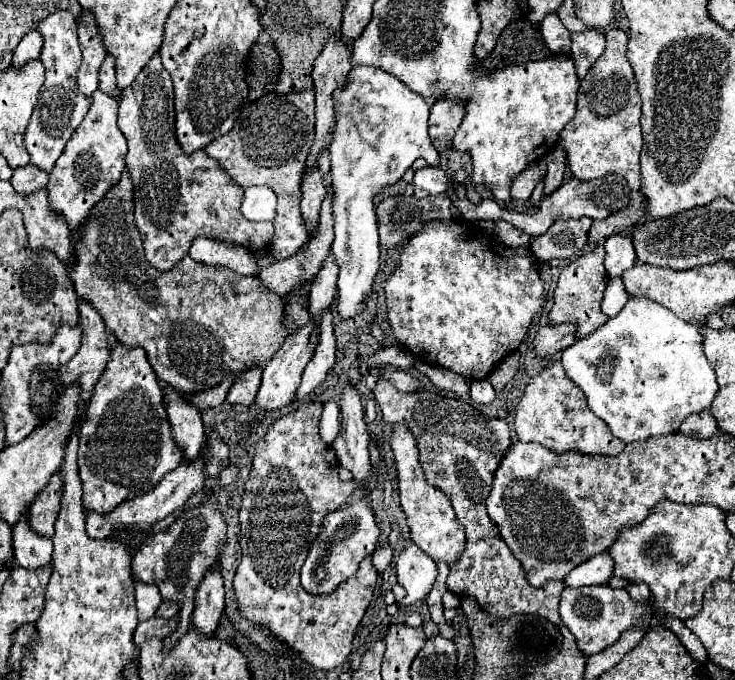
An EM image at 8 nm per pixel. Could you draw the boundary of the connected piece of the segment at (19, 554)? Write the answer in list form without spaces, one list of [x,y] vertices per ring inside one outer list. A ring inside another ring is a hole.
[[[21,513],[21,519],[11,529],[13,529],[13,559],[17,561],[17,565],[37,569],[51,561],[53,553],[51,539],[31,529],[27,513]]]

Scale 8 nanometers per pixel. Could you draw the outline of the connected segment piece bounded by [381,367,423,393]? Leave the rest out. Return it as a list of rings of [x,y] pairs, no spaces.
[[[387,367],[385,371],[381,371],[381,377],[393,381],[393,385],[397,387],[397,391],[401,393],[415,393],[415,391],[421,391],[421,383],[407,371],[401,371],[401,369],[391,369]]]

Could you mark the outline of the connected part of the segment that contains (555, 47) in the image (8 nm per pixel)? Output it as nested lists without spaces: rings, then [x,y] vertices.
[[[557,13],[545,15],[545,19],[541,21],[541,33],[543,33],[543,39],[545,39],[547,47],[549,47],[553,53],[557,53],[557,55],[571,53],[569,33],[567,33],[565,25],[559,21]]]

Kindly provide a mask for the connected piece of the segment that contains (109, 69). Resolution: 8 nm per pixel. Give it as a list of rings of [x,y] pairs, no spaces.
[[[105,57],[101,69],[99,69],[99,89],[107,95],[113,97],[113,93],[117,93],[115,87],[115,61],[113,57]]]

